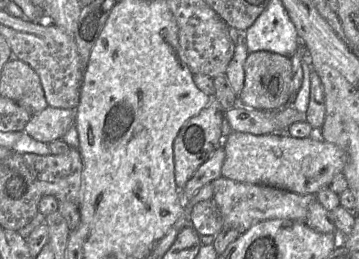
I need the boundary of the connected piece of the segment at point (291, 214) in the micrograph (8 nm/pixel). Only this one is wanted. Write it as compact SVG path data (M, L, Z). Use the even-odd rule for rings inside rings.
M225 177L211 182L216 202L223 217L223 229L235 229L241 235L253 225L270 219L305 221L309 205L317 199L316 194L297 194L268 185L241 183Z

